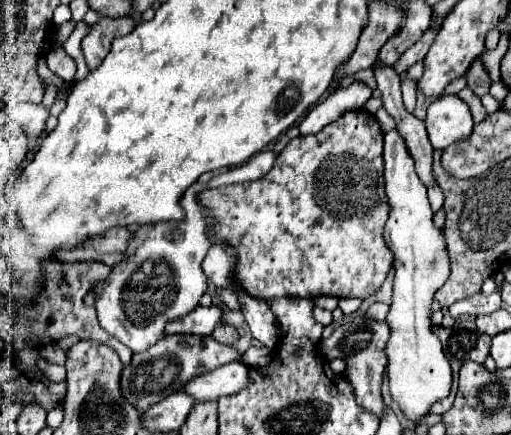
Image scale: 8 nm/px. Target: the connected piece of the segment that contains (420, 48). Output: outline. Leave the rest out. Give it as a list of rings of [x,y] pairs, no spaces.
[[[429,27],[427,31],[425,31],[425,35],[411,47],[411,49],[407,49],[403,55],[401,55],[401,59],[393,65],[393,69],[397,71],[397,74],[401,74],[401,71],[405,71],[405,69],[409,69],[415,61],[419,61],[419,59],[423,59],[425,55],[427,55],[427,51],[429,51],[429,47],[433,45],[433,39],[435,39],[435,35],[437,35],[437,31],[439,31],[439,27]]]

